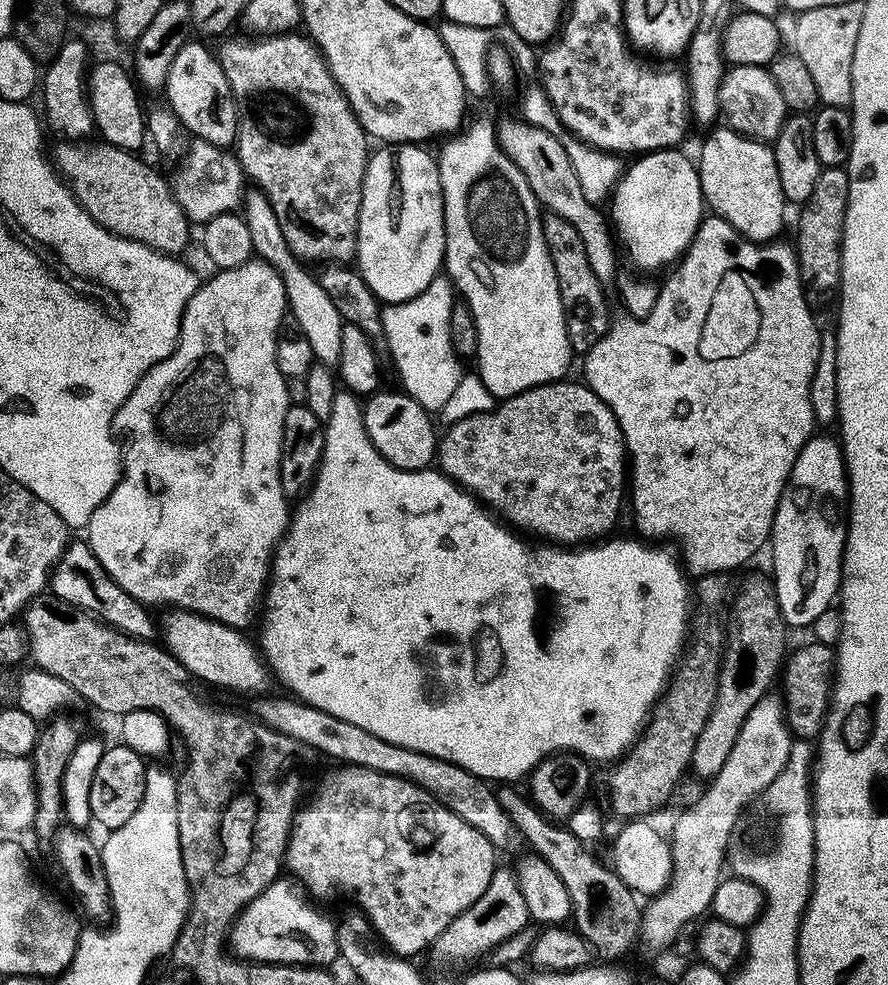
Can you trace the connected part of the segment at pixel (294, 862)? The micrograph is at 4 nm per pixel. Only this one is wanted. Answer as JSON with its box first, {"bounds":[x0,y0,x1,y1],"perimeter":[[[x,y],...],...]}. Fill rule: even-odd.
{"bounds":[284,766,498,957],"perimeter":[[[340,766],[337,768],[337,772],[330,773],[321,782],[316,797],[309,804],[307,801],[297,811],[292,821],[292,833],[288,836],[288,849],[284,855],[287,871],[292,871],[293,873],[289,873],[307,891],[309,888],[313,892],[313,894],[311,893],[313,897],[324,896],[327,892],[334,891],[335,888],[345,888],[346,891],[353,892],[356,895],[357,902],[360,903],[359,911],[367,917],[371,931],[373,933],[376,931],[388,943],[387,951],[399,957],[415,957],[415,952],[422,951],[427,944],[428,947],[435,945],[436,939],[442,934],[442,930],[446,930],[446,926],[450,926],[450,922],[454,922],[454,918],[458,918],[458,914],[462,914],[470,906],[474,906],[474,902],[478,902],[478,898],[482,898],[482,894],[486,894],[486,886],[490,886],[490,878],[494,878],[498,867],[498,861],[496,861],[498,849],[490,843],[485,834],[480,833],[474,826],[470,826],[470,823],[463,821],[458,814],[437,801],[431,792],[420,788],[414,781],[391,776],[388,773],[376,772],[370,768],[355,766]]]}

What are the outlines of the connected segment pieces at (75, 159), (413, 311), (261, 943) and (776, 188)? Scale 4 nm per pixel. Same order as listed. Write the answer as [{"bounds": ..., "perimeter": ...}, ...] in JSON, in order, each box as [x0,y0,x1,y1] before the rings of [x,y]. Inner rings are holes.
[{"bounds":[50,142,190,254],"perimeter":[[[60,142],[50,160],[57,173],[66,181],[76,201],[83,206],[86,214],[94,218],[94,222],[102,225],[107,232],[113,232],[127,240],[136,240],[139,244],[150,246],[156,252],[180,254],[188,244],[188,227],[190,221],[184,215],[175,194],[172,193],[169,181],[164,180],[152,168],[147,168],[139,159],[139,155],[127,152],[124,148],[115,148],[103,142]]]},{"bounds":[383,278,462,413],"perimeter":[[[447,278],[430,282],[422,294],[401,304],[389,304],[383,309],[384,329],[390,349],[390,359],[400,371],[403,391],[412,396],[429,413],[439,413],[457,389],[462,377],[461,361],[450,342],[450,316],[454,301],[454,285]]]},{"bounds":[230,878,340,969],"perimeter":[[[277,878],[274,883],[258,898],[254,898],[245,906],[237,916],[235,924],[230,933],[230,948],[239,959],[250,960],[254,964],[290,964],[301,968],[322,968],[327,969],[328,964],[337,963],[340,955],[337,932],[337,921],[331,920],[320,908],[311,904],[311,899],[303,900],[300,897],[302,888],[295,879]]]},{"bounds":[698,126,786,242],"perimeter":[[[716,126],[709,132],[712,133],[705,138],[704,145],[700,148],[700,160],[698,159],[700,189],[704,192],[707,207],[715,215],[723,216],[724,220],[730,222],[730,226],[734,226],[734,230],[746,240],[760,242],[765,238],[775,237],[775,232],[780,232],[784,228],[784,208],[786,209],[778,178],[775,151],[765,141],[753,140],[751,136],[743,136],[727,126]]]}]

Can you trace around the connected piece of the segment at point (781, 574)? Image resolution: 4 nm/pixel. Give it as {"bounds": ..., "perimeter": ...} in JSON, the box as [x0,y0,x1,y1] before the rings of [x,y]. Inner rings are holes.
{"bounds":[770,434,850,629],"perimeter":[[[813,434],[802,446],[798,458],[788,475],[784,493],[774,514],[770,549],[772,548],[772,572],[770,579],[776,587],[778,606],[789,629],[811,629],[812,624],[826,609],[833,607],[837,599],[844,571],[844,539],[848,536],[846,513],[850,507],[848,494],[848,465],[844,462],[844,449],[835,435]]]}

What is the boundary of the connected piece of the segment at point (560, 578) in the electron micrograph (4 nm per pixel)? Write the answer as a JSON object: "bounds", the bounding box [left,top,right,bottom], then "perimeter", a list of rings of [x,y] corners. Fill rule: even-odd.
{"bounds":[258,394,690,782],"perimeter":[[[352,394],[337,395],[336,407],[332,415],[328,417],[324,428],[324,456],[320,460],[314,483],[307,495],[300,501],[305,500],[297,508],[295,505],[288,522],[288,530],[281,538],[280,543],[276,545],[274,559],[270,565],[270,579],[266,589],[266,607],[262,612],[264,625],[260,628],[260,640],[258,639],[259,647],[262,649],[262,655],[271,675],[275,679],[277,676],[289,688],[287,691],[303,704],[333,715],[334,718],[340,718],[344,722],[353,723],[354,726],[360,726],[363,730],[368,730],[370,734],[377,735],[378,738],[384,739],[388,743],[393,743],[394,746],[406,747],[412,751],[437,756],[438,759],[454,763],[462,770],[469,771],[470,774],[476,775],[487,782],[495,782],[494,780],[516,782],[512,780],[518,779],[519,776],[527,777],[543,758],[561,752],[574,752],[579,756],[583,756],[588,762],[595,762],[594,760],[615,762],[619,760],[640,739],[640,734],[643,732],[645,724],[648,723],[652,710],[656,707],[657,700],[663,696],[665,688],[668,687],[668,682],[674,675],[674,669],[677,667],[681,653],[684,652],[686,647],[686,637],[690,631],[690,580],[688,584],[687,578],[689,579],[689,577],[686,575],[681,561],[677,557],[676,561],[664,548],[647,548],[643,544],[643,542],[645,543],[643,539],[640,539],[640,541],[612,540],[613,538],[608,538],[603,542],[593,543],[591,546],[553,546],[548,542],[540,542],[537,543],[540,544],[537,548],[532,548],[528,552],[527,546],[524,545],[523,538],[525,539],[525,537],[523,535],[517,534],[507,523],[499,522],[500,524],[496,524],[495,518],[497,519],[497,517],[473,493],[465,490],[455,480],[445,476],[443,472],[432,466],[419,468],[411,472],[410,470],[396,468],[391,464],[372,445],[368,431],[362,426],[361,401],[356,400],[359,399]]]}

